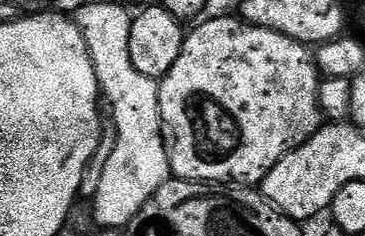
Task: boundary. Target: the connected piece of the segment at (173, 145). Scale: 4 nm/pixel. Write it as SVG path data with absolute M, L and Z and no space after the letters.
M215 17L212 21L197 26L192 33L190 30L184 36L181 55L177 55L177 63L173 63L171 70L159 81L159 113L163 116L163 142L167 148L167 158L171 164L172 174L181 181L238 183L243 187L258 186L265 179L265 175L269 175L271 168L289 150L310 137L321 125L321 114L319 112L321 74L315 67L315 58L309 52L308 46L289 39L277 31L269 31L256 25L248 25L246 21L232 17Z

